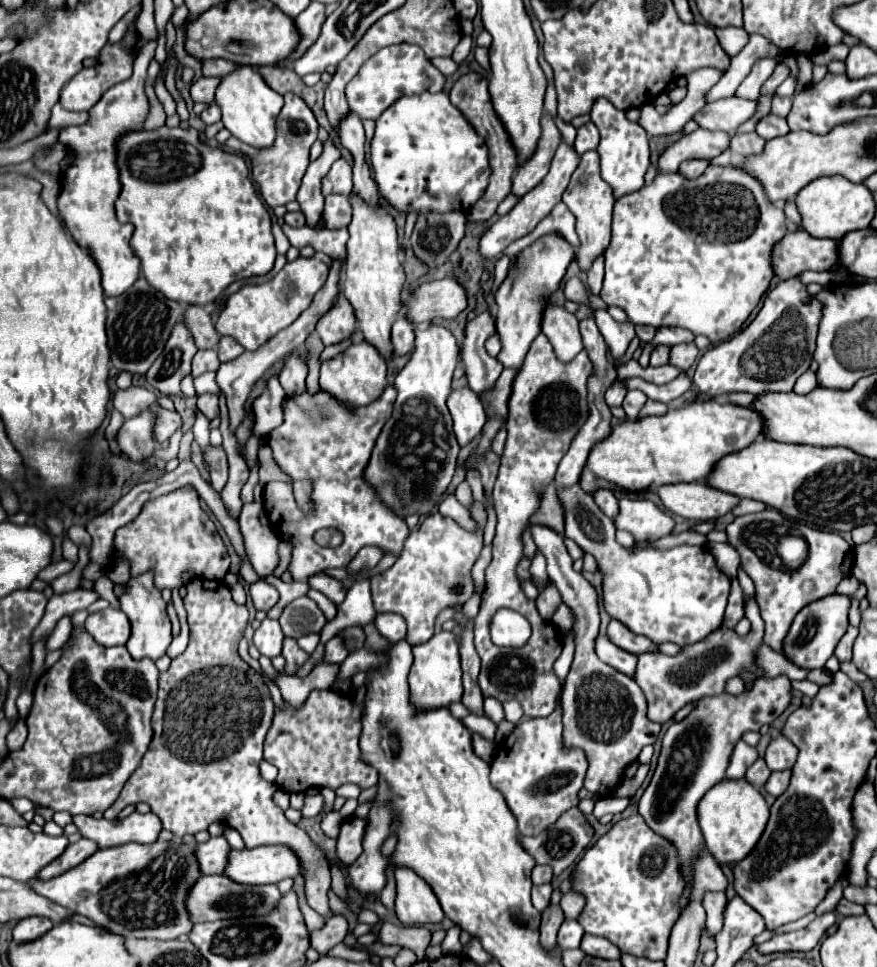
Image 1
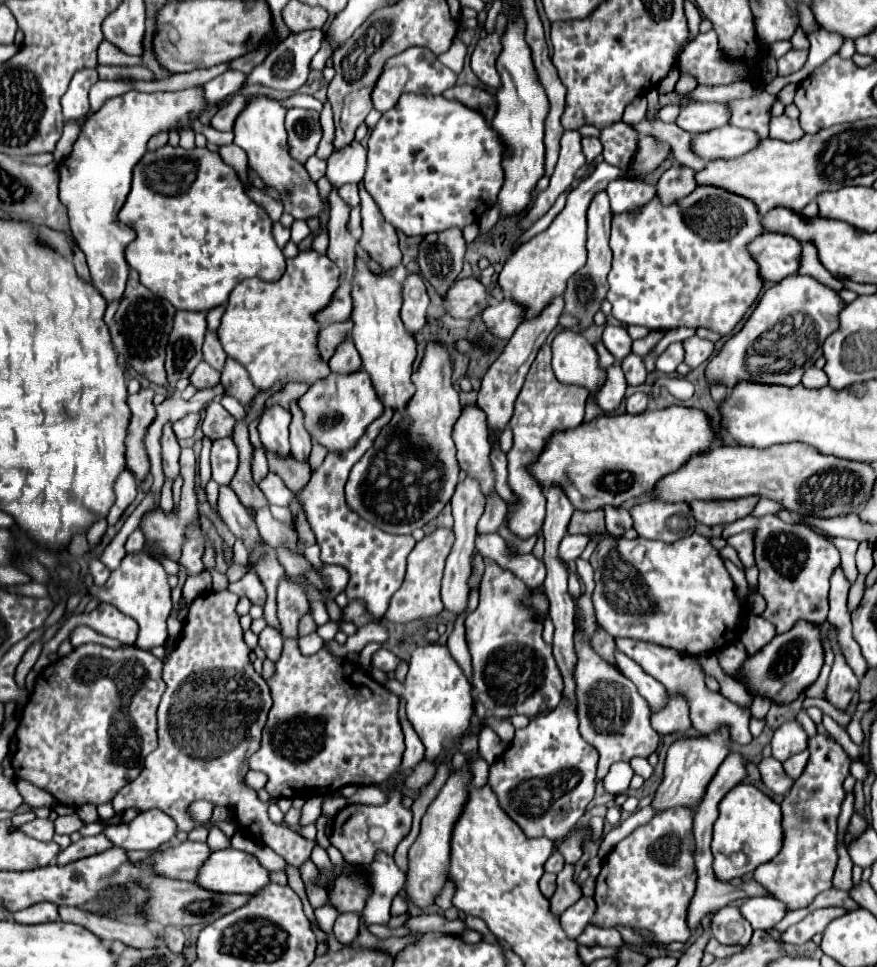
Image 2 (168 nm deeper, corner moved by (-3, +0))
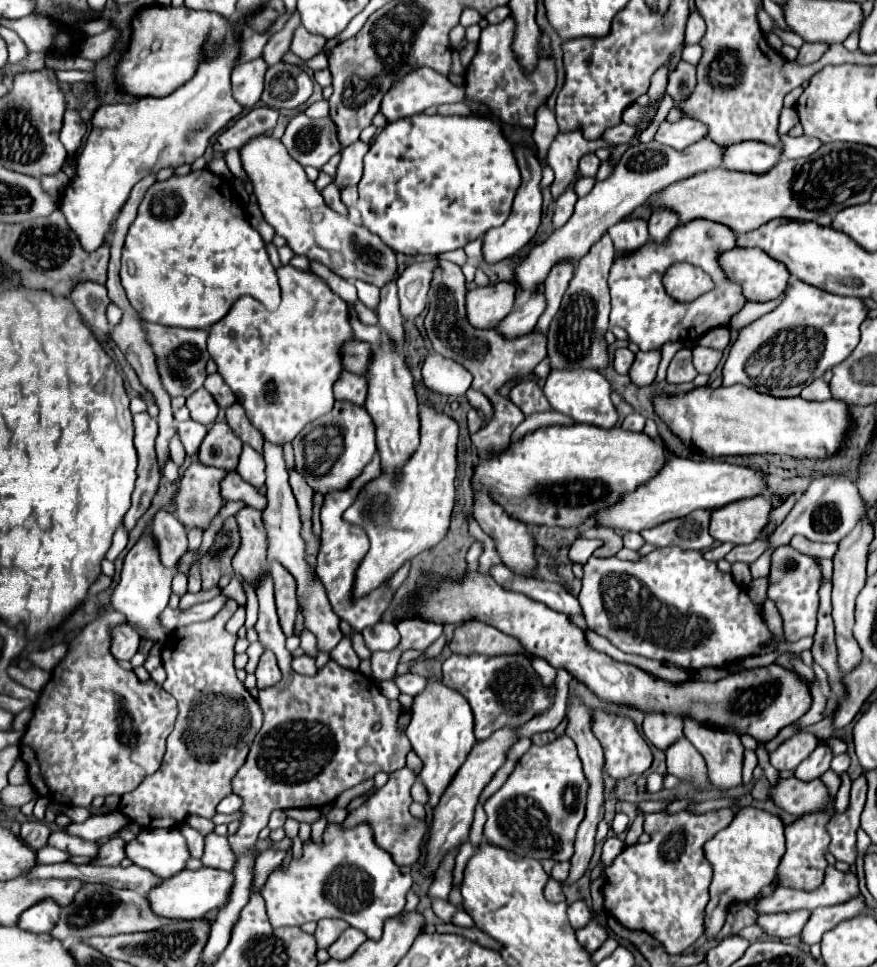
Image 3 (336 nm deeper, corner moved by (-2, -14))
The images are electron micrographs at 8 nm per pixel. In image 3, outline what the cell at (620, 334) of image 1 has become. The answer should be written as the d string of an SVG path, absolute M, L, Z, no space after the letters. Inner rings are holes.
M619 348L619 350L615 350L615 358L613 358L615 370L617 370L619 374L627 374L629 368L631 368L631 364L633 364L633 358L635 358L635 354L633 354L629 348Z

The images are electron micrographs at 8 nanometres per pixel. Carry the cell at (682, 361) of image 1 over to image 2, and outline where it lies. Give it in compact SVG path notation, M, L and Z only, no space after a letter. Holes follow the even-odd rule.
M692 336L688 340L682 342L684 344L684 362L694 370L698 368L704 360L710 358L712 350L714 350L714 344L708 342L708 340L702 340L698 336Z

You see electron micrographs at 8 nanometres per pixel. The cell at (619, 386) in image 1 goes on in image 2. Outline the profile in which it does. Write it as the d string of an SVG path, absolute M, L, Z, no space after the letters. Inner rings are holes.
M630 354L622 360L622 370L626 374L626 384L628 386L640 386L644 384L646 380L646 368L644 368L644 362L642 362L642 356L636 356L636 354Z

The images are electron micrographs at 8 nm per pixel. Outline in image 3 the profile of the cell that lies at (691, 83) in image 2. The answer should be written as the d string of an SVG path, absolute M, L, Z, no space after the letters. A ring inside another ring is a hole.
M679 60L675 70L669 74L669 84L667 84L667 94L673 96L675 102L685 100L695 88L695 66Z

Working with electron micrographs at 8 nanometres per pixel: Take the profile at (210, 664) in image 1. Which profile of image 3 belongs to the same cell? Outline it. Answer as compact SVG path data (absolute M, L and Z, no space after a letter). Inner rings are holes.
M229 598L211 620L191 624L187 628L177 628L167 638L167 644L161 652L163 668L167 672L163 690L167 690L177 700L179 716L173 732L167 738L167 752L161 768L149 778L145 778L133 792L123 794L119 802L119 810L141 828L175 828L191 814L213 818L217 804L231 794L231 776L235 776L235 772L241 768L243 760L247 758L251 740L257 736L263 724L263 712L257 700L235 676L233 644L237 636L225 630L225 622L233 616L237 606L239 604Z

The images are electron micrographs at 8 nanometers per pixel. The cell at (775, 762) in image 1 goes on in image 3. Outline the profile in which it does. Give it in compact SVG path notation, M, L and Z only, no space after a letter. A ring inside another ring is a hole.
M799 730L779 744L779 748L769 754L769 760L777 770L795 770L809 756L809 752L815 750L817 742L819 738L813 732Z

